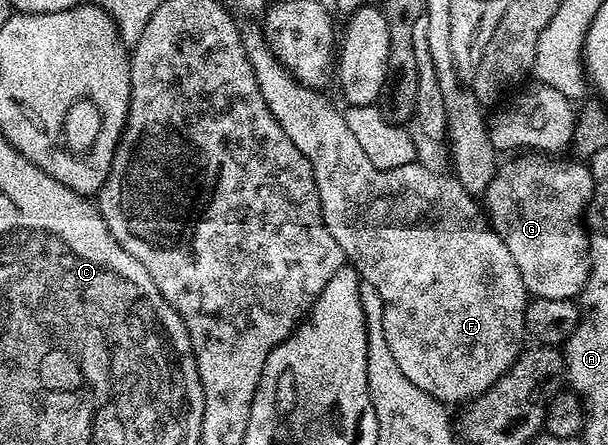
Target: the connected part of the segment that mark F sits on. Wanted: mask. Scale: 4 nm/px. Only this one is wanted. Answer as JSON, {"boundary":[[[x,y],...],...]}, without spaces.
{"boundary":[[[243,26],[241,32],[244,53],[248,53],[252,73],[256,73],[256,85],[260,85],[260,97],[264,97],[264,105],[268,105],[272,117],[276,117],[280,129],[284,129],[284,133],[288,133],[288,141],[292,141],[292,145],[296,145],[296,149],[300,149],[300,153],[304,153],[304,157],[308,157],[308,165],[312,165],[312,173],[316,177],[316,189],[320,197],[322,220],[328,233],[332,233],[332,237],[336,237],[336,245],[340,245],[340,249],[344,249],[349,266],[358,272],[359,280],[362,283],[372,285],[372,289],[376,289],[376,293],[380,293],[384,337],[388,341],[388,349],[392,349],[392,357],[396,361],[396,365],[400,365],[400,373],[404,373],[404,377],[408,377],[408,381],[412,381],[412,385],[420,385],[420,389],[424,389],[424,393],[436,397],[441,403],[447,405],[453,405],[453,403],[462,405],[478,395],[482,395],[492,385],[496,385],[496,381],[500,381],[500,377],[504,377],[508,368],[517,361],[524,350],[522,339],[527,338],[526,305],[528,292],[520,277],[520,269],[516,269],[516,261],[512,261],[512,253],[508,253],[508,245],[502,240],[502,236],[494,230],[475,196],[467,193],[458,179],[451,174],[441,175],[438,171],[429,171],[428,168],[421,167],[421,162],[418,161],[394,169],[378,169],[372,165],[371,161],[368,161],[367,154],[360,149],[355,134],[348,129],[343,108],[337,107],[328,96],[322,95],[326,93],[323,93],[319,88],[306,87],[302,84],[274,56],[265,35],[262,33],[261,26]]]}

